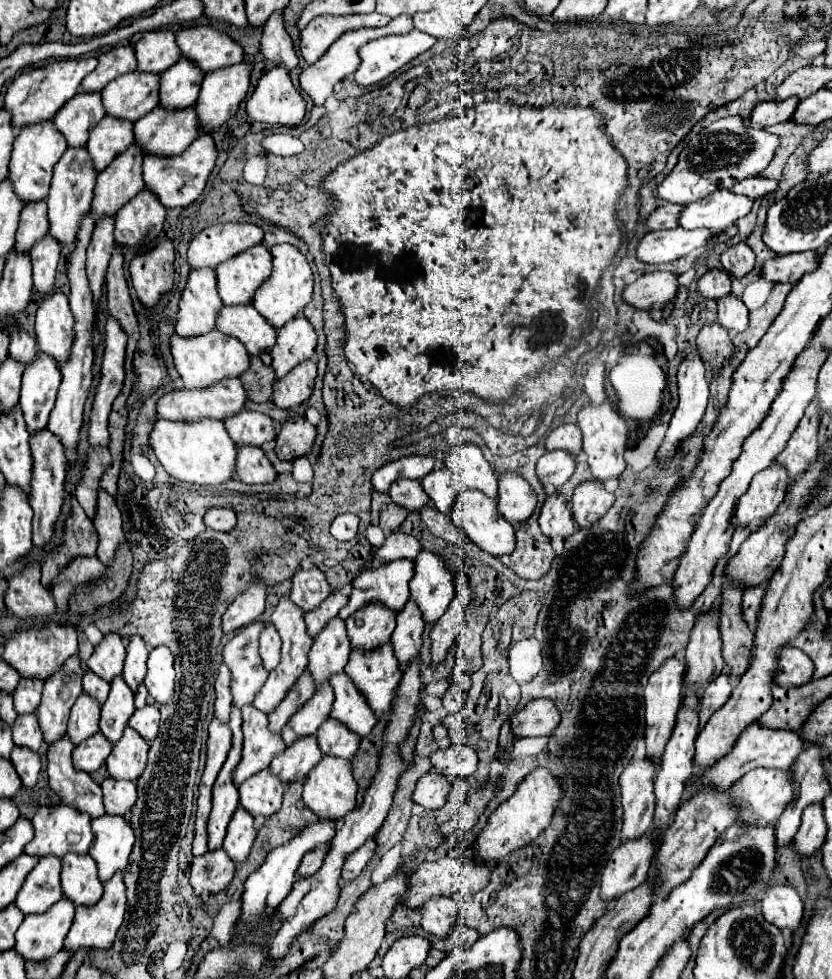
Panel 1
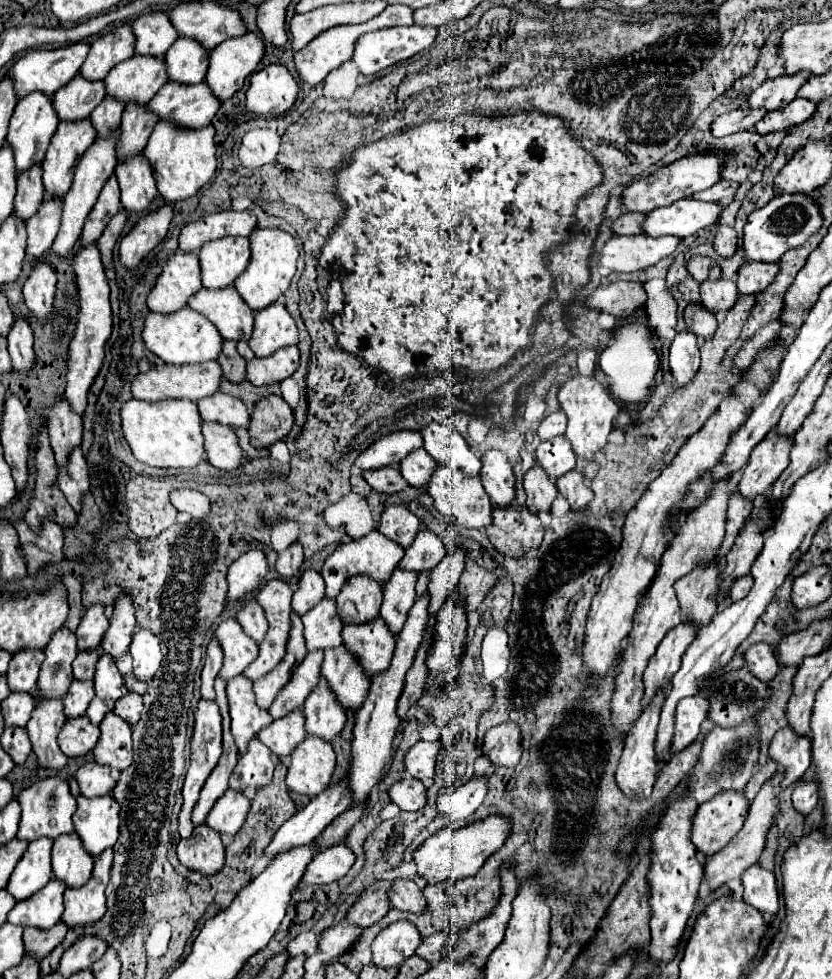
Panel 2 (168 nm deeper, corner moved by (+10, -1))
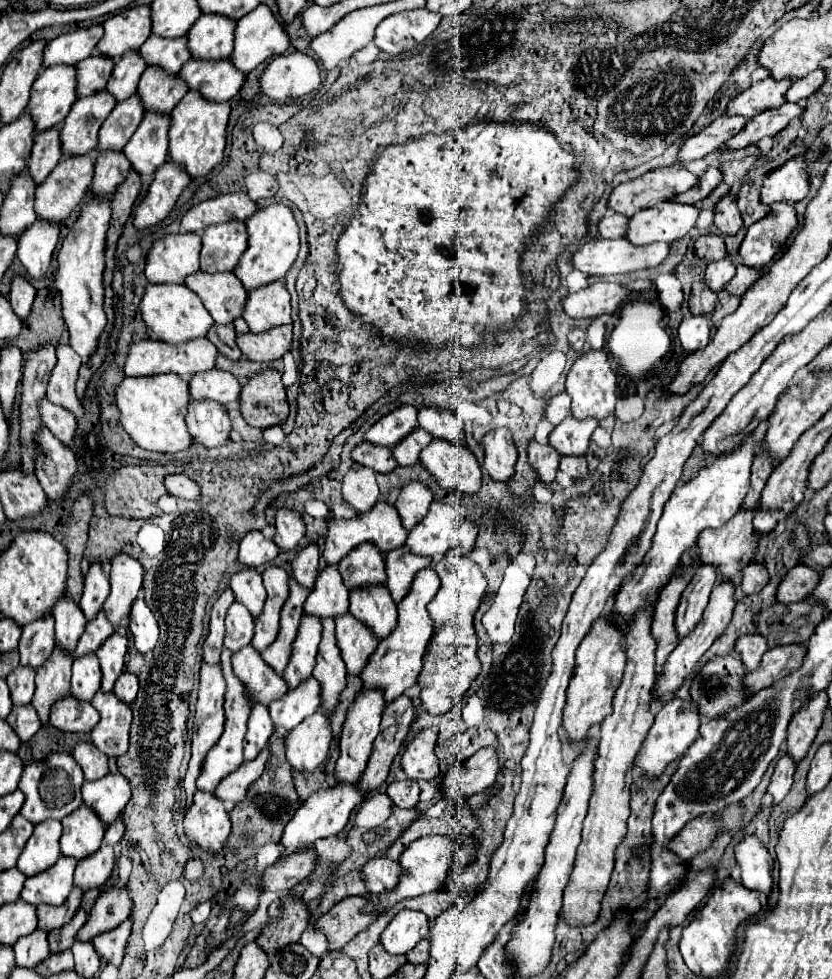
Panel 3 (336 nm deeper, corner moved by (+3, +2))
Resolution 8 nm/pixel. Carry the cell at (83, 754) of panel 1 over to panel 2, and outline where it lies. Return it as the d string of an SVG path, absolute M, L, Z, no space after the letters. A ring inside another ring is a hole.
M68 718L58 734L58 746L66 756L84 756L98 742L100 730L90 718Z

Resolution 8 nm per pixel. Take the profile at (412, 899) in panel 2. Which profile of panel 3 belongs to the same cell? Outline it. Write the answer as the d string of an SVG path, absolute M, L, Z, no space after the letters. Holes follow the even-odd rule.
M387 857L371 859L363 867L363 879L367 881L367 891L371 895L393 891L393 887L397 887L397 883L399 883L401 875L403 875L401 865Z

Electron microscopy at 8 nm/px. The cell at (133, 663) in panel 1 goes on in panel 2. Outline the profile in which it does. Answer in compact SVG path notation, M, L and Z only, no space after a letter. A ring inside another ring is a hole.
M122 592L114 602L110 626L102 638L102 650L106 654L112 654L114 658L120 658L130 646L130 638L134 634L134 628L136 628L136 618L134 618L132 594Z

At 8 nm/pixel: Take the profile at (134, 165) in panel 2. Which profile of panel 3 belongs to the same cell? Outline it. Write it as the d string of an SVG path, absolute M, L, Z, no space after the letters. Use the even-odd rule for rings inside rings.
M145 113L141 125L125 145L123 153L141 177L153 177L157 167L167 161L167 129L169 117Z

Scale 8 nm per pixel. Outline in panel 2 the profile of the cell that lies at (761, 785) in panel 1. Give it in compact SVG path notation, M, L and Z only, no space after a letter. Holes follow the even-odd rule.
M726 792L702 804L694 816L690 840L698 852L710 856L722 850L742 828L748 802L742 792Z

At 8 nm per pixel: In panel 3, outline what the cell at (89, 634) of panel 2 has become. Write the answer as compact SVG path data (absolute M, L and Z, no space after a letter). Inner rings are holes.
M95 563L89 567L89 573L85 577L85 591L79 603L87 621L93 621L97 617L97 613L103 609L107 595L109 595L109 579L105 577L101 565Z

